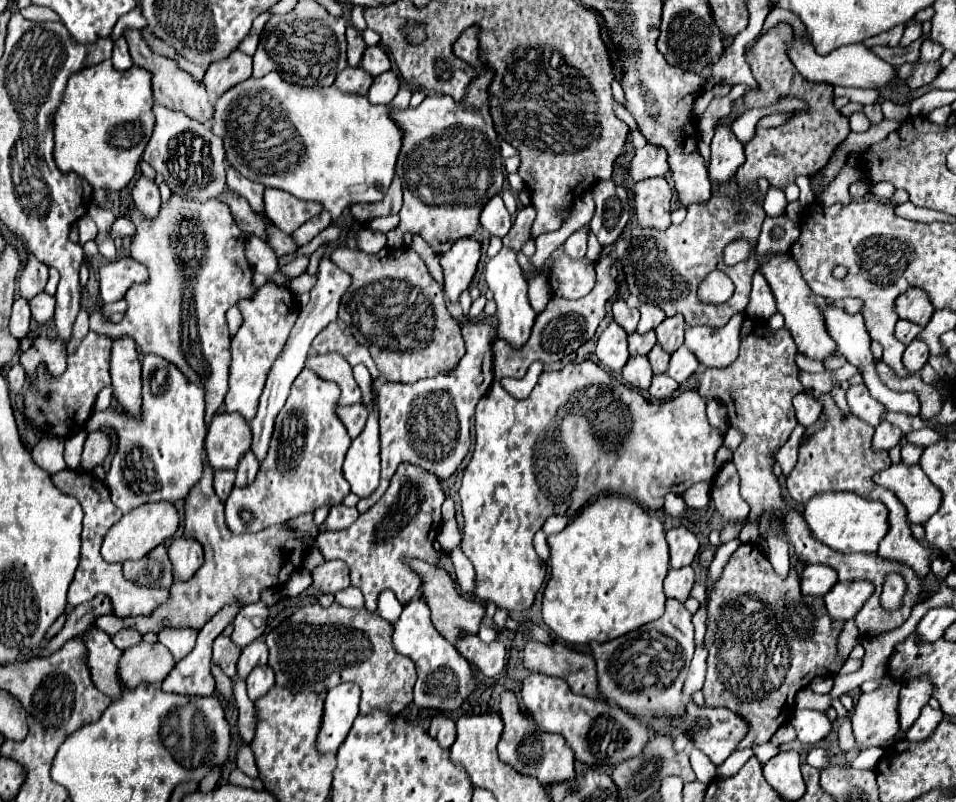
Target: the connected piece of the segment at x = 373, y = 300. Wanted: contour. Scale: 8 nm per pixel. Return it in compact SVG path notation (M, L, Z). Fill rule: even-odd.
M337 247L331 261L353 279L341 297L337 319L351 329L357 343L371 351L385 381L415 383L457 367L459 357L465 355L461 327L447 311L441 285L431 279L425 263L411 247L385 247L377 255Z

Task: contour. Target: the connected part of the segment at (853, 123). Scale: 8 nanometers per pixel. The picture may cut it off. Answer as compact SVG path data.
M853 113L851 117L849 117L849 127L851 127L851 131L853 133L863 133L863 131L867 131L867 117L865 117L865 113Z

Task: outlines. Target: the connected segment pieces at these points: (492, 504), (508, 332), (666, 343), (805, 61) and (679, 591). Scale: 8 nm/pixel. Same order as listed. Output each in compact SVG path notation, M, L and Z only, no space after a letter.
M583 361L583 363L569 363L567 367L563 367L561 371L551 371L551 373L541 373L533 393L519 401L515 397L511 397L503 387L493 385L489 389L489 393L477 403L475 409L475 431L477 431L477 441L475 441L475 453L471 463L467 465L465 473L463 473L463 483L461 483L461 503L463 503L463 539L461 539L461 551L465 553L465 557L473 563L475 573L477 573L477 597L483 601L493 601L497 603L497 607L509 609L509 611L523 611L529 609L533 605L533 599L543 583L545 577L545 563L537 557L535 549L533 549L533 535L543 527L545 519L553 513L561 513L561 515L577 515L591 499L595 499L599 493L619 493L619 495L627 495L633 501L637 501L639 505L643 505L649 511L657 511L663 507L663 497L665 493L669 493L673 489L673 493L681 495L685 493L693 483L697 481L707 481L711 483L713 477L717 475L717 465L715 465L715 453L719 451L719 447L723 445L725 435L711 427L707 417L705 417L705 401L703 397L699 397L697 391L685 391L675 399L669 401L647 401L643 399L635 389L619 383L619 389L615 389L619 379L615 379L611 373L603 371L599 365L595 365L593 361Z
M503 247L497 257L489 259L485 277L487 277L489 289L495 295L495 303L497 303L497 335L499 335L499 339L507 341L513 349L521 349L527 343L527 337L531 335L531 327L533 327L533 321L535 321L535 311L529 305L527 281L523 281L523 271L517 263L515 251Z
M673 315L667 317L657 329L657 343L667 351L675 353L683 345L683 333L685 333L685 321L683 315Z
M793 33L793 41L787 47L787 57L797 67L797 71L803 77L807 77L807 81L813 81L813 83L829 83L829 85L849 83L851 87L863 87L863 89L875 87L877 89L877 87L883 87L895 79L895 67L889 67L885 61L879 61L879 57L875 57L863 43L839 47L829 55L817 55L809 33L805 33L801 37L797 37Z
M691 567L669 569L669 573L665 577L665 595L669 599L687 601L689 593L693 589L693 583L695 583L695 575L693 575Z

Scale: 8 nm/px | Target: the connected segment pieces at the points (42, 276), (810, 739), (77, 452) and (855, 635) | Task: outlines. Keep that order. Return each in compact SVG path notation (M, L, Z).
M27 255L27 263L21 271L19 277L19 293L25 299L31 299L35 295L39 295L45 289L49 277L49 267L41 261L37 261L35 255Z
M797 709L793 711L793 717L789 721L795 731L797 731L797 739L803 745L817 745L823 739L827 739L827 735L831 733L833 725L829 721L829 717L821 711L811 711L811 709Z
M85 428L65 440L64 460L66 464L69 464L71 469L76 469L80 466L83 445L87 435L88 432Z
M851 619L851 621L845 623L845 627L843 627L841 635L839 635L839 641L837 641L837 655L839 655L841 659L847 659L849 653L853 651L853 647L855 647L859 641L861 641L859 629L857 629L857 625L855 625L853 619Z

